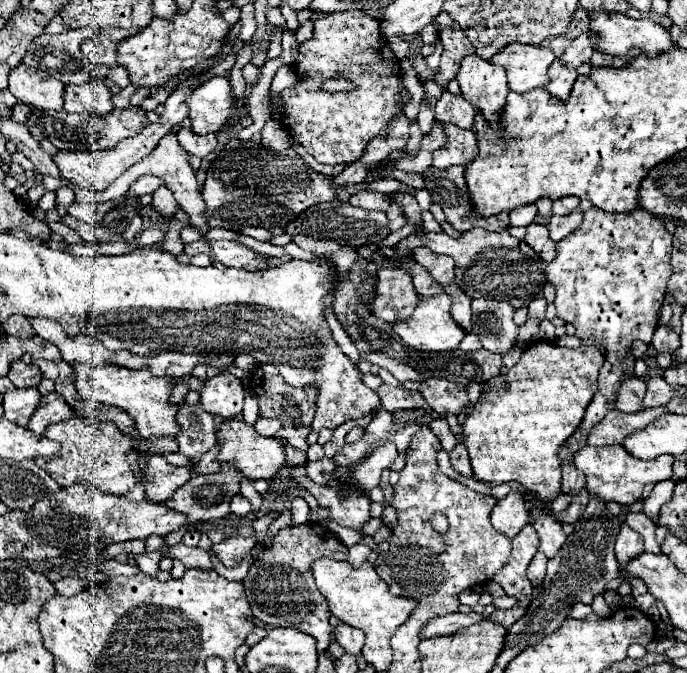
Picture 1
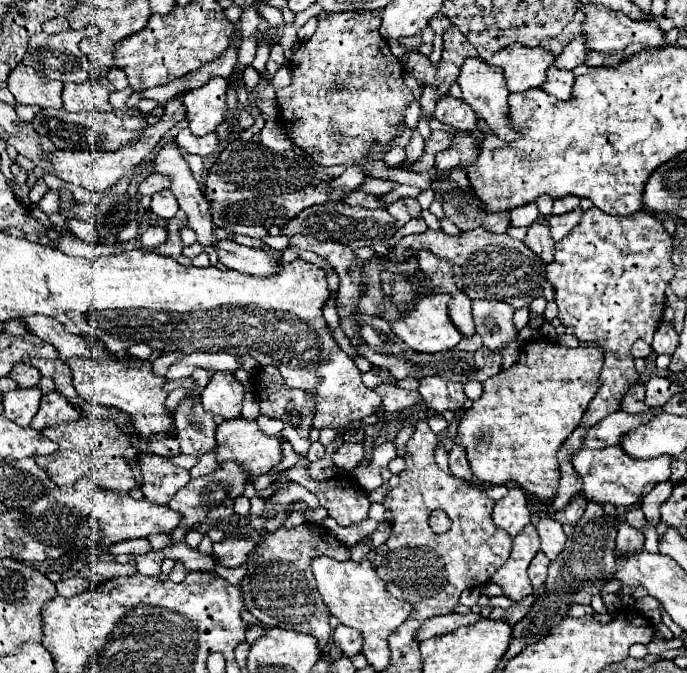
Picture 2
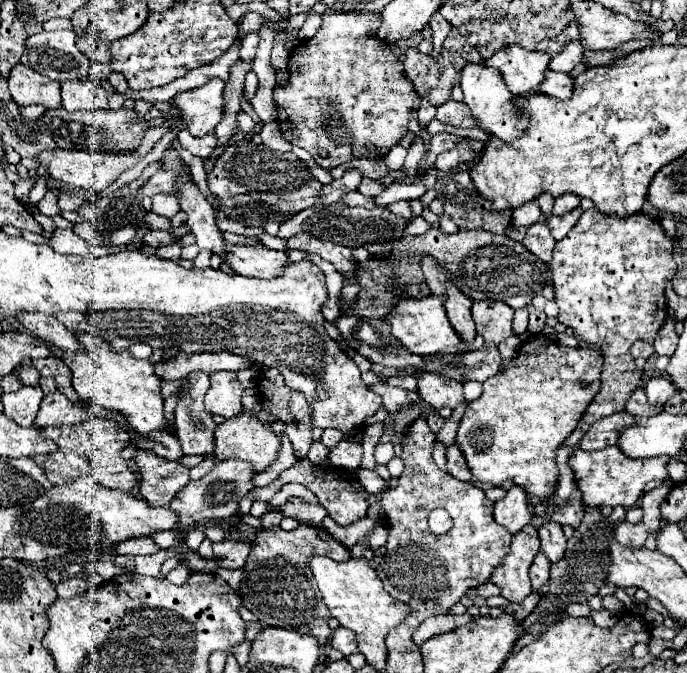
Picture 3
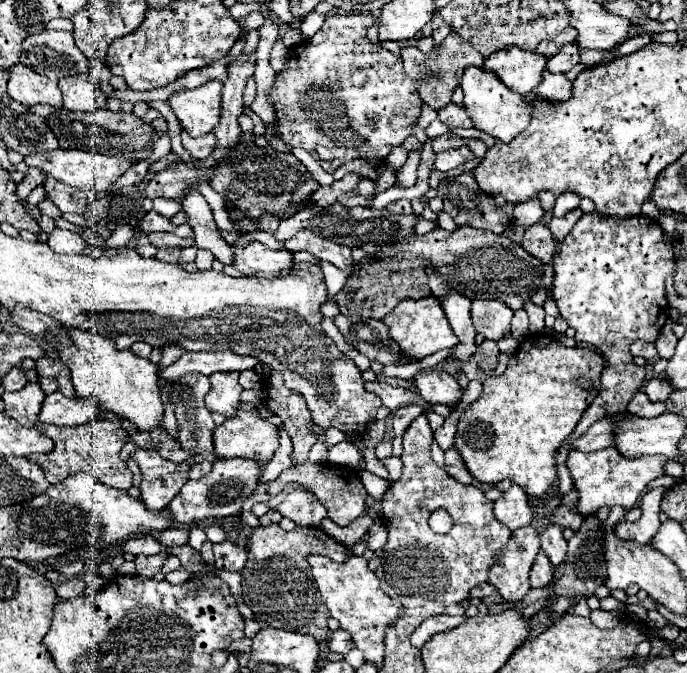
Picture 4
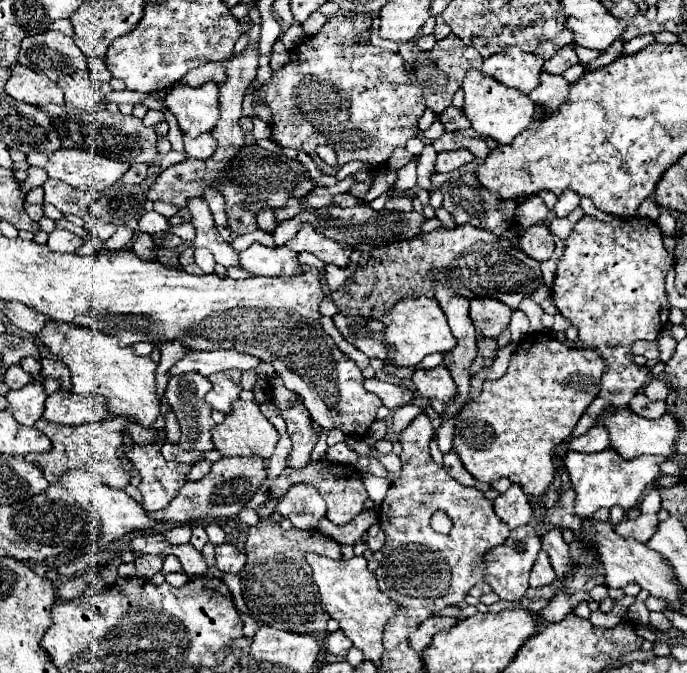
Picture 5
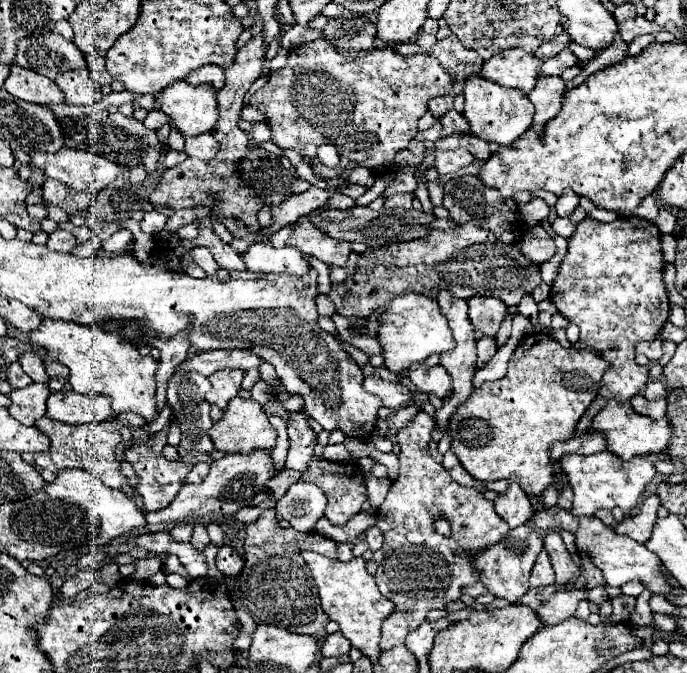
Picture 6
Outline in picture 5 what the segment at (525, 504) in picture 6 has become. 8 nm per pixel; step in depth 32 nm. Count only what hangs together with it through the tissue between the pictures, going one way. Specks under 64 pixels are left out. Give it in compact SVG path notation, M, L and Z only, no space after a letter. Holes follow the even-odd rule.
M512 484L504 494L494 500L494 512L502 522L508 524L510 530L524 526L532 518L532 508L528 496L522 492L518 484Z

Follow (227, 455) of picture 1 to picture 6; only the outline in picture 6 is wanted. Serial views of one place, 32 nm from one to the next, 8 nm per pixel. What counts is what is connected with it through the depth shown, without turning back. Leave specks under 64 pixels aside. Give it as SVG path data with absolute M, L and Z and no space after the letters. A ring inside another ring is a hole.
M240 396L232 398L228 402L228 408L224 410L224 416L212 424L210 428L210 438L214 442L214 446L222 452L252 452L252 448L268 448L272 450L272 446L276 444L276 432L268 422L266 412L262 410L262 406L256 400L244 400Z

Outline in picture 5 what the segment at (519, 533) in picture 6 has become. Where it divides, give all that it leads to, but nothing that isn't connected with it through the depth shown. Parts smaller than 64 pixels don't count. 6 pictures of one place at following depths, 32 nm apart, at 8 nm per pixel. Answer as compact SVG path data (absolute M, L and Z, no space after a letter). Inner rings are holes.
M526 524L526 526L512 530L504 544L492 548L492 552L488 552L488 556L484 556L484 560L486 560L484 582L492 588L492 592L496 592L502 600L518 602L528 590L528 576L530 576L530 570L534 566L538 552L542 550L540 544L542 542L540 542L540 536L536 534L536 530L530 524Z

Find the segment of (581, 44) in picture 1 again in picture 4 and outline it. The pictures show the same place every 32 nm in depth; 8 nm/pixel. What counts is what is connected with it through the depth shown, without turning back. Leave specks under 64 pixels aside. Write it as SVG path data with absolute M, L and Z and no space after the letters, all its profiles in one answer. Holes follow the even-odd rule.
M572 42L572 44L562 46L562 50L546 62L546 70L548 70L548 72L556 72L556 74L558 74L558 72L564 74L564 72L568 72L572 66L576 66L578 62L580 62L578 44Z

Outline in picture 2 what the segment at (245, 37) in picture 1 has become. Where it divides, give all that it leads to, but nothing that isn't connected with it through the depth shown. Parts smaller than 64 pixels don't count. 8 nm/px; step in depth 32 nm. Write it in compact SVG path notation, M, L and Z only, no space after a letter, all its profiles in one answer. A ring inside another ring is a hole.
M246 8L244 14L242 14L242 18L240 18L240 22L238 22L240 36L242 36L242 38L248 38L248 36L256 34L258 24L260 24L260 16L258 16L258 12L252 10L252 8Z

